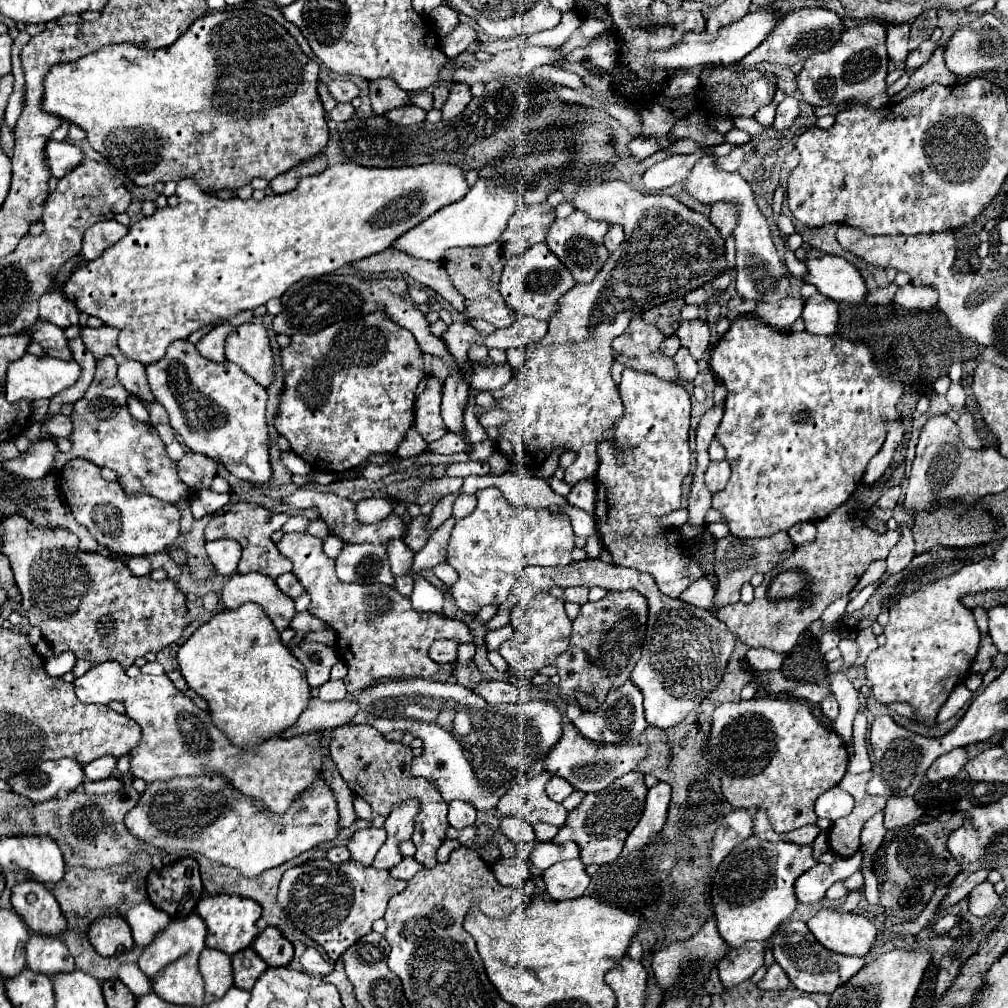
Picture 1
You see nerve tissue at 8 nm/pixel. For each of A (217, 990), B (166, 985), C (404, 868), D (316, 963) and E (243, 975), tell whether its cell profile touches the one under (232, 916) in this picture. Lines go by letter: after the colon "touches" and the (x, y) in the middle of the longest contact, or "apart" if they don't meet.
A: touches (220, 950)
B: touches (205, 927)
C: apart
D: apart
E: touches (240, 951)

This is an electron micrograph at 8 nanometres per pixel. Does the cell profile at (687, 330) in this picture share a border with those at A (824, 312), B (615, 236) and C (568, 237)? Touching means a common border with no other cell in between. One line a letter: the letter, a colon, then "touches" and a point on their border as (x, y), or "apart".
A: apart
B: apart
C: apart

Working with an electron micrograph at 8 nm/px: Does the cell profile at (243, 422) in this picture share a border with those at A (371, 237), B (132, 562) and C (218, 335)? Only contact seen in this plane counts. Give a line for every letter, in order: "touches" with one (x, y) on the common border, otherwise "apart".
A: touches (166, 349)
B: apart
C: touches (206, 357)

